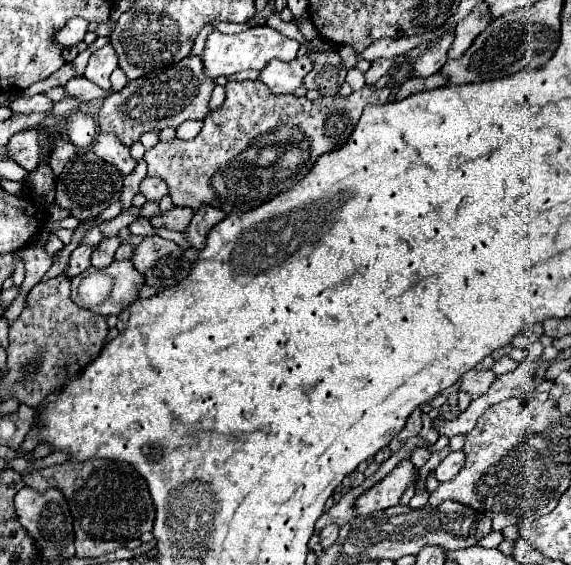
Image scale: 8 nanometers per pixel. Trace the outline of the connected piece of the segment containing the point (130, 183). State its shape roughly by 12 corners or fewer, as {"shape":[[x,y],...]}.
{"shape":[[145,160],[123,182],[123,210],[131,206],[139,184],[147,176]]}

